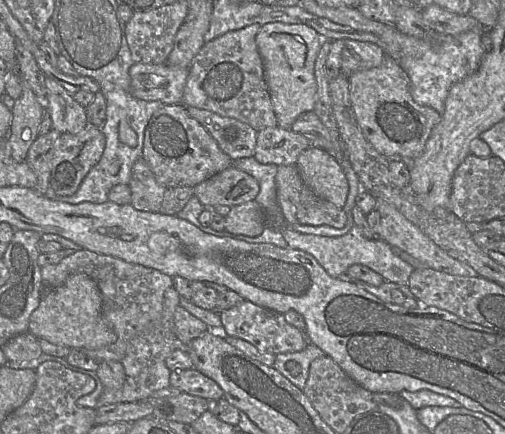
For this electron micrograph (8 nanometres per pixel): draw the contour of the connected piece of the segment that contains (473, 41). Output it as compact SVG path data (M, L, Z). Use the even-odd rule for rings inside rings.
M473 29L458 35L436 34L429 40L400 34L401 58L398 64L409 77L410 93L417 104L431 107L440 115L444 113L450 88L476 72L481 64L485 55L481 40L483 30Z

